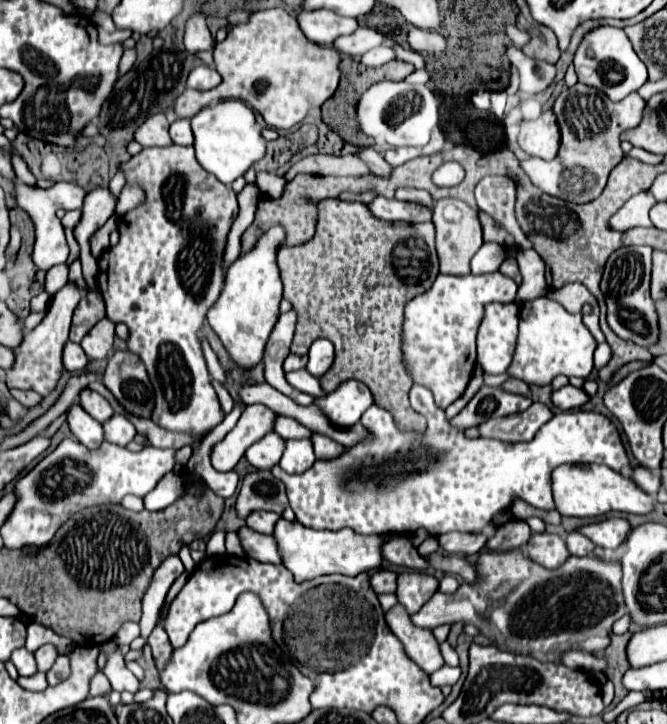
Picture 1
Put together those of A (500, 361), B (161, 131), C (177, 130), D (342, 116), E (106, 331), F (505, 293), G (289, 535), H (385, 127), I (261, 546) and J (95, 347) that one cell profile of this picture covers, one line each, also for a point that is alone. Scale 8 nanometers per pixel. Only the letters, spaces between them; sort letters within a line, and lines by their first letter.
A
B
C
D
E J
F
G
H
I

